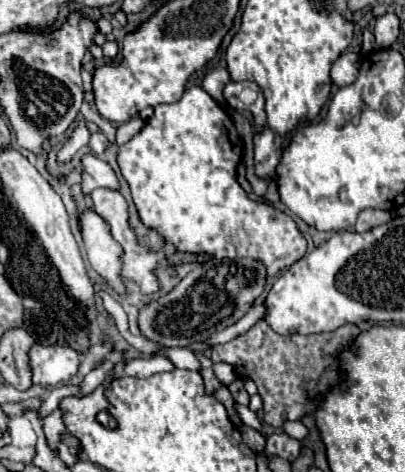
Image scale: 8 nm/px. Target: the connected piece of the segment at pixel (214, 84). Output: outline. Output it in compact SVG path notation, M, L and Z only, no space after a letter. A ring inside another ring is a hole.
M218 67L218 69L212 69L212 71L204 77L202 87L204 87L204 89L206 89L218 103L222 103L222 101L224 101L224 97L222 97L222 89L226 87L228 81L230 81L228 69Z

